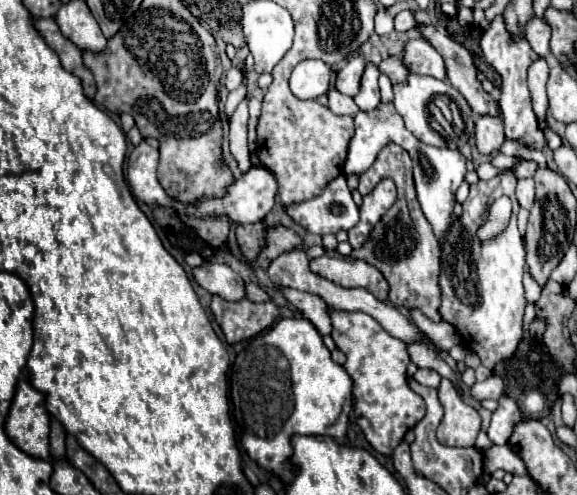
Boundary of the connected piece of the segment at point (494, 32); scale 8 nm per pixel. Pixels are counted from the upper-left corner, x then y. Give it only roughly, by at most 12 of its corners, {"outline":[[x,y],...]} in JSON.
{"outline":[[502,17],[480,39],[502,77],[498,99],[506,139],[540,151],[526,71],[540,57],[510,41]]}

